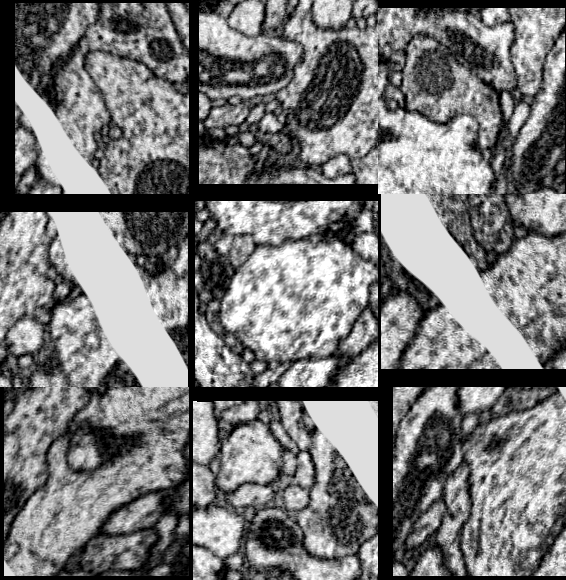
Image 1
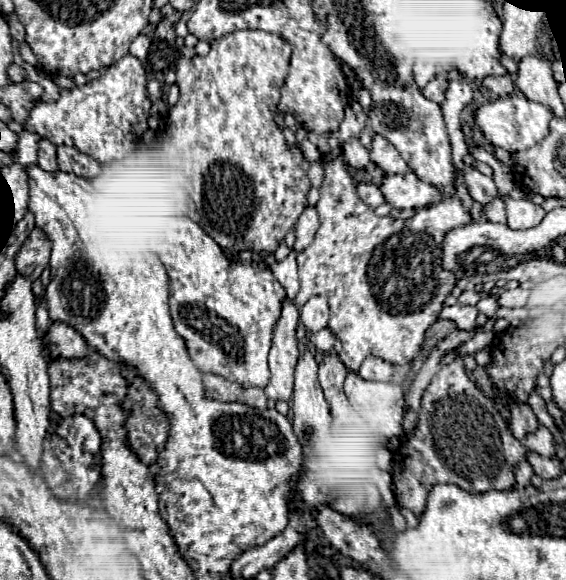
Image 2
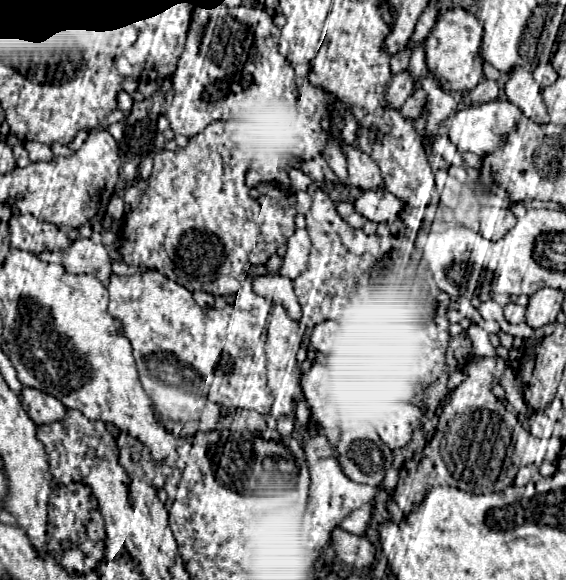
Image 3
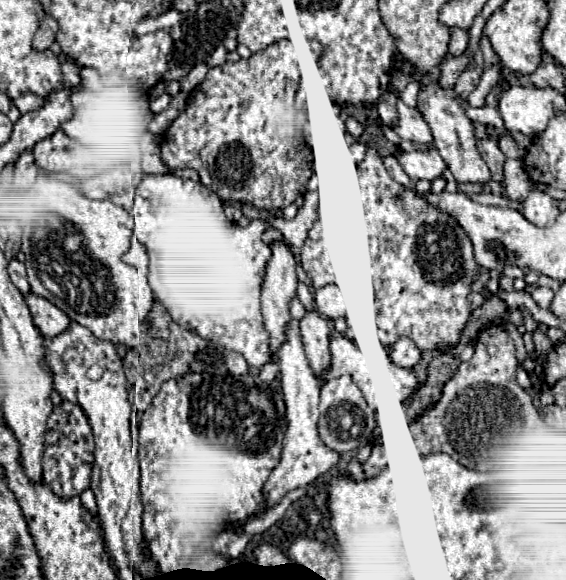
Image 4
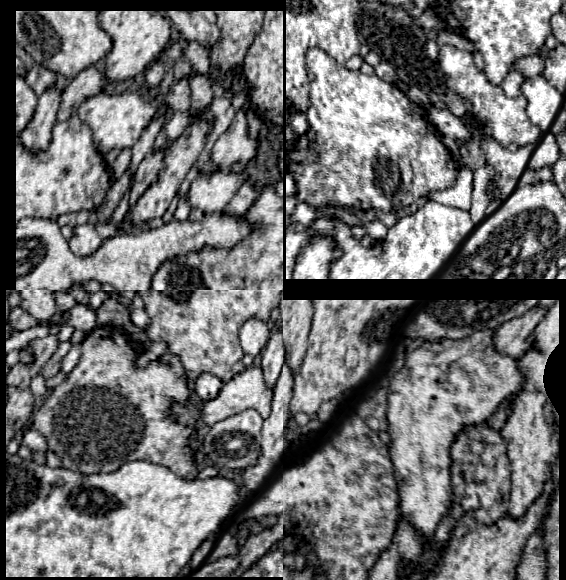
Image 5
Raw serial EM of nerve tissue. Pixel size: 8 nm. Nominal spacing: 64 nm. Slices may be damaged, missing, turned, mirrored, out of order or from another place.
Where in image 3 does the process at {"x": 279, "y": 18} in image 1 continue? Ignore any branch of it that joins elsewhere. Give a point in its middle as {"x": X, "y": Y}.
{"x": 450, "y": 190}

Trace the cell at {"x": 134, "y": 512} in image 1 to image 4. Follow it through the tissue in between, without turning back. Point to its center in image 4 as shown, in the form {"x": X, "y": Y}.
{"x": 50, "y": 320}

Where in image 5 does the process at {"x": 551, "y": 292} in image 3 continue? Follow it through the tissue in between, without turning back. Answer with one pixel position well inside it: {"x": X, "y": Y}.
{"x": 36, "y": 300}

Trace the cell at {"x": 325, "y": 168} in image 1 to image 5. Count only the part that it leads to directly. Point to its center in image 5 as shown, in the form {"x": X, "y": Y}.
{"x": 207, "y": 386}

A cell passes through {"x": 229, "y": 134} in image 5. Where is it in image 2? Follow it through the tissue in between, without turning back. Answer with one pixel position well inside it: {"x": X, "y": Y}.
{"x": 386, "y": 156}

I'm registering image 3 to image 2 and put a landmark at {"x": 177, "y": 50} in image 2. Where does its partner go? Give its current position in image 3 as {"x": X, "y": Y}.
{"x": 156, "y": 138}

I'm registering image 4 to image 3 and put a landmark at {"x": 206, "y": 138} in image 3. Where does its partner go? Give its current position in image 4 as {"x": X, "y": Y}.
{"x": 268, "y": 52}

